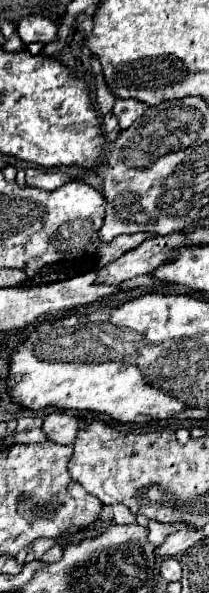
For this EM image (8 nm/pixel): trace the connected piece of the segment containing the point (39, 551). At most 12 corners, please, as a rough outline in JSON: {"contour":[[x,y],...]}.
{"contour":[[51,538],[37,539],[32,545],[35,560],[59,542]]}

